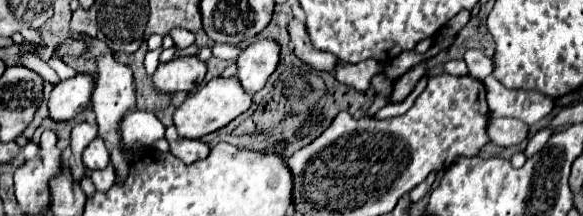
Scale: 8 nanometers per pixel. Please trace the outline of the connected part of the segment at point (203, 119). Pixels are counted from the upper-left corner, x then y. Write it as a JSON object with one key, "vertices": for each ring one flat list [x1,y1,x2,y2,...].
{"vertices":[[235,77,229,79,213,79,207,85,203,85,197,91,191,91,187,99,177,107,173,113,173,123,177,127,177,133,185,139,201,139,203,135,209,135,221,127,225,127,229,121,239,117,243,111,251,107,251,95,243,91,239,81]]}

